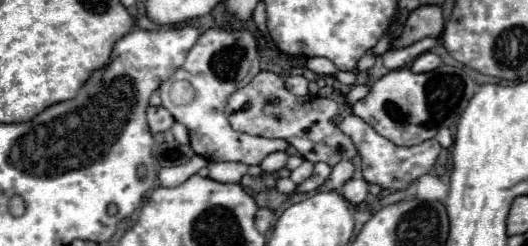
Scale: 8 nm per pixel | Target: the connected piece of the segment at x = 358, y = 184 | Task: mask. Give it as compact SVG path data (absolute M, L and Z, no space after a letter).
M349 179L343 185L343 197L353 205L363 203L367 195L369 195L369 185L365 179Z

